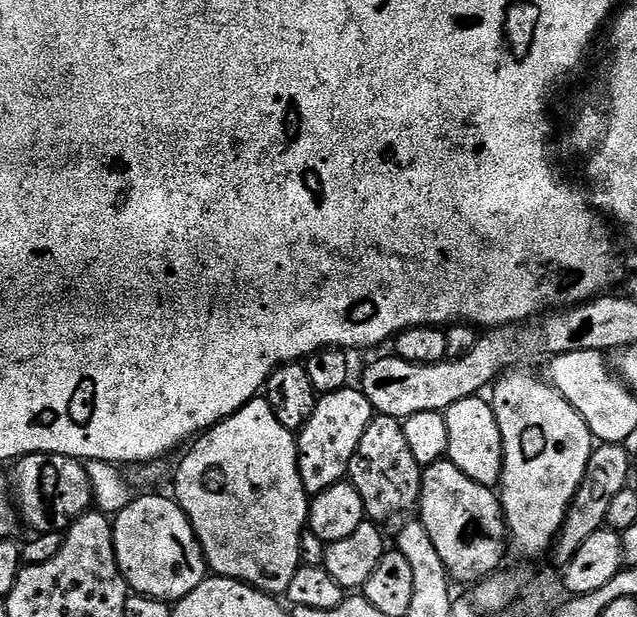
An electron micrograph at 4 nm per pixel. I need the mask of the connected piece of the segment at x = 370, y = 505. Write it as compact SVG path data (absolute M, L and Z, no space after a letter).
M378 414L368 424L364 436L350 461L348 481L360 492L364 500L366 517L371 522L385 523L385 518L394 518L405 510L419 505L422 496L422 472L416 456L404 440L402 422L392 416Z

